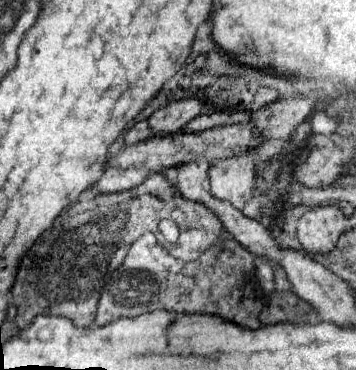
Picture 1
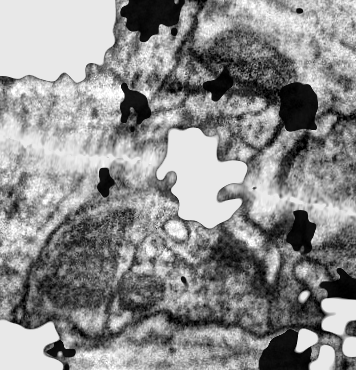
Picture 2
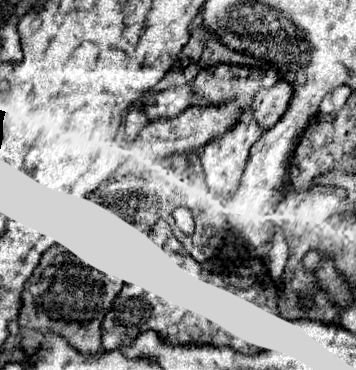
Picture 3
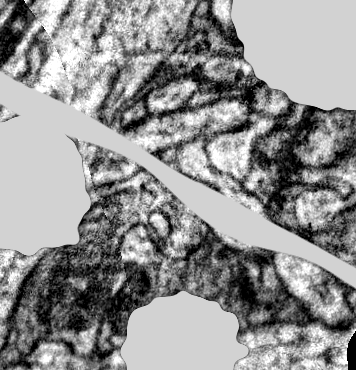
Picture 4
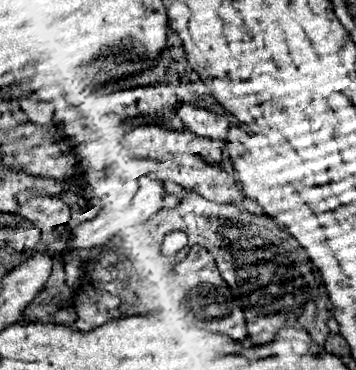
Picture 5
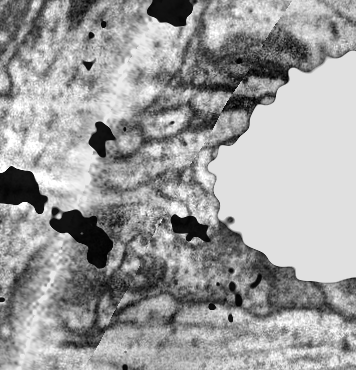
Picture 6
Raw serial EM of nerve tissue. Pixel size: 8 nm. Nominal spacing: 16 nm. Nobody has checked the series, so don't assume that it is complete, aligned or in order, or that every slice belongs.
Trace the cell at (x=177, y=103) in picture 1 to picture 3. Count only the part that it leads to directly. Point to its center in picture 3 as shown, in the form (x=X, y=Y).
(x=167, y=103)

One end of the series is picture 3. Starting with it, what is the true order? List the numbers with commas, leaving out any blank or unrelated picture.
3, 2, 6, 5, 4, 1

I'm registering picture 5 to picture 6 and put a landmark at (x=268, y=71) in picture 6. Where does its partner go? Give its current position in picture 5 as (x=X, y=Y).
(x=113, y=90)

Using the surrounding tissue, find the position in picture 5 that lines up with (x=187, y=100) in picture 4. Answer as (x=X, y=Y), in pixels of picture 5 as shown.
(x=186, y=125)

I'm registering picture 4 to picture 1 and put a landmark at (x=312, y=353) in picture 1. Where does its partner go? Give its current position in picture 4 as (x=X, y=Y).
(x=301, y=351)

